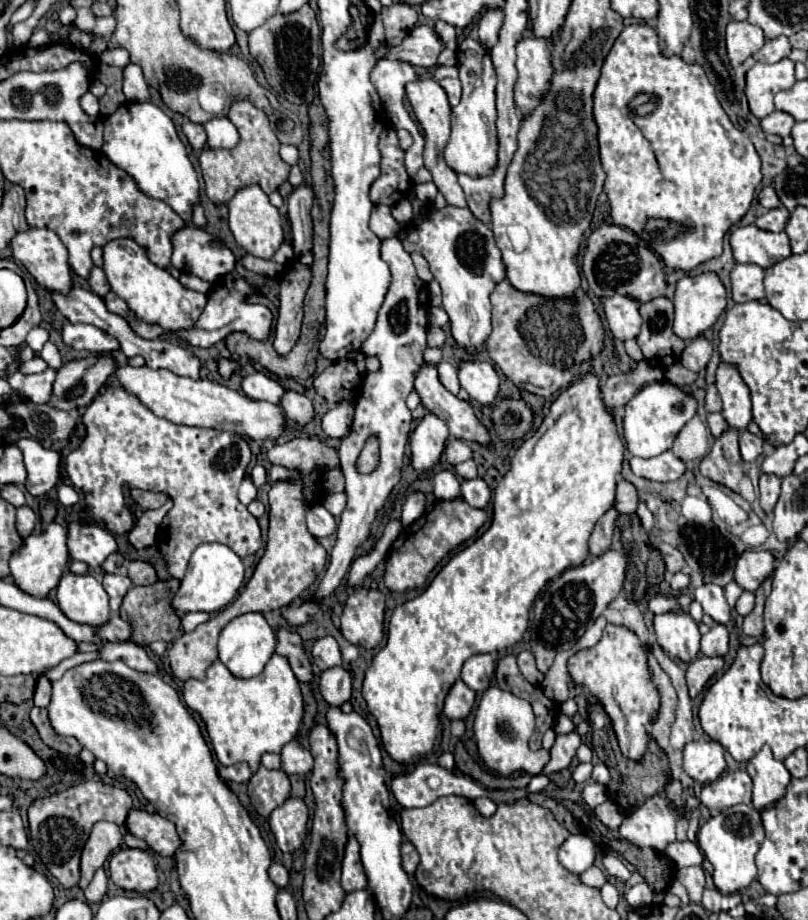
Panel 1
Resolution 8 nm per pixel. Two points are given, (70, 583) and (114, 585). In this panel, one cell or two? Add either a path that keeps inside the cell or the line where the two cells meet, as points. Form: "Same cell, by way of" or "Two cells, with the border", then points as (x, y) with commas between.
Two cells, with the border (100, 579), (102, 581), (102, 585), (105, 589), (105, 592), (107, 592), (110, 598), (110, 613)

